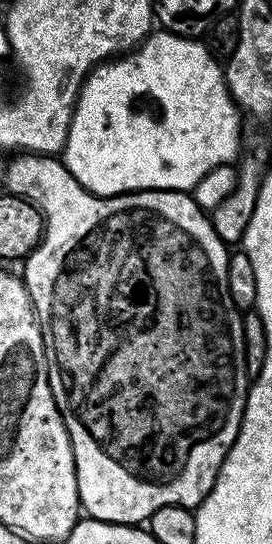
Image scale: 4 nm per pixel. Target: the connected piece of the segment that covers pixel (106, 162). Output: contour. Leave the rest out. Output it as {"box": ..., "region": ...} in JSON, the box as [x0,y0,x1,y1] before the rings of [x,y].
{"box":[61,31,240,197],"region":[[[155,31],[138,49],[96,65],[87,74],[75,101],[61,160],[81,187],[99,197],[141,189],[191,191],[213,167],[232,164],[240,156],[239,121],[239,106],[227,89],[224,66],[206,44],[194,37]]]}

